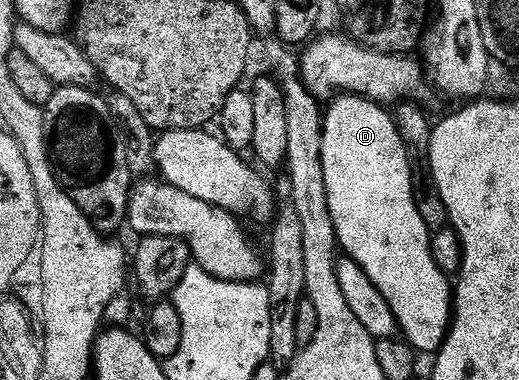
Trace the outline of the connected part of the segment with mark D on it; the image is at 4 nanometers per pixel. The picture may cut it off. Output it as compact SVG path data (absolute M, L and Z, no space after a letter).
M337 95L327 105L324 114L322 166L326 170L326 194L330 198L330 218L334 218L336 243L342 249L343 255L348 256L354 262L358 262L358 266L362 266L366 278L370 278L370 282L374 282L374 286L378 286L382 298L386 298L386 302L390 302L390 310L394 310L394 318L396 319L399 335L407 340L410 347L416 349L417 353L420 354L424 354L424 352L429 352L429 354L439 352L445 338L448 336L448 329L452 326L454 284L450 277L438 266L438 262L434 262L432 236L429 233L426 222L422 222L422 214L418 214L418 206L416 205L414 190L412 189L412 161L408 159L406 146L398 134L396 123L392 120L391 111L387 107L375 104L373 100L365 100L362 96Z

